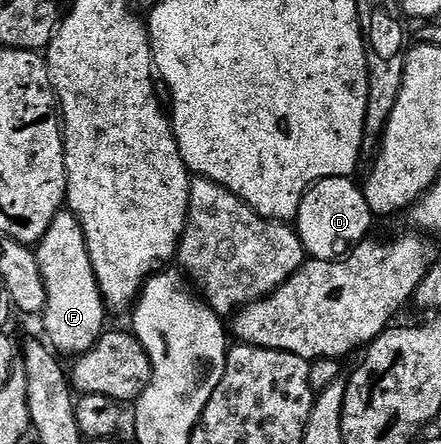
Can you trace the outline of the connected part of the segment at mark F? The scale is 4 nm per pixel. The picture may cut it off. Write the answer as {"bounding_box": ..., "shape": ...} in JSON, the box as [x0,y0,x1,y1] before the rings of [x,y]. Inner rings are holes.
{"bounding_box":[36,211,108,355],"shape":[[[69,211],[57,213],[48,231],[38,242],[36,252],[40,275],[46,288],[46,310],[40,315],[40,322],[46,328],[45,340],[59,354],[77,355],[88,352],[102,338],[107,328],[108,310],[92,271],[88,243],[77,215]]]}

